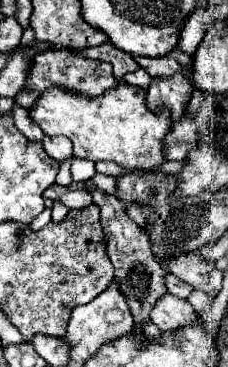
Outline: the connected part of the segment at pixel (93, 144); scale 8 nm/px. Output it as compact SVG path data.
M119 82L115 88L105 90L97 98L85 98L83 94L73 94L73 90L61 90L51 86L33 108L29 116L47 136L67 136L73 142L73 156L85 160L111 160L127 170L143 168L151 170L163 164L163 138L171 130L171 120L167 112L153 114L145 104L145 90Z

